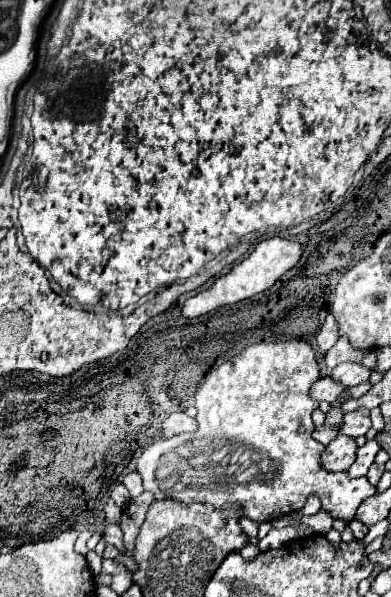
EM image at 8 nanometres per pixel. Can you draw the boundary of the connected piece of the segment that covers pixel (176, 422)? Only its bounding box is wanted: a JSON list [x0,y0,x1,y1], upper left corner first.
[162,412,196,438]

